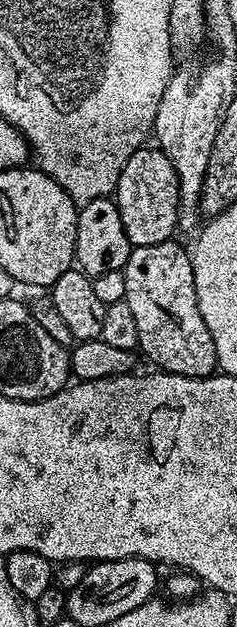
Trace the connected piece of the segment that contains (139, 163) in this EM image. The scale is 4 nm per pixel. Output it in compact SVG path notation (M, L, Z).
M154 145L134 151L118 178L116 202L131 248L167 242L178 231L178 177L169 157Z

